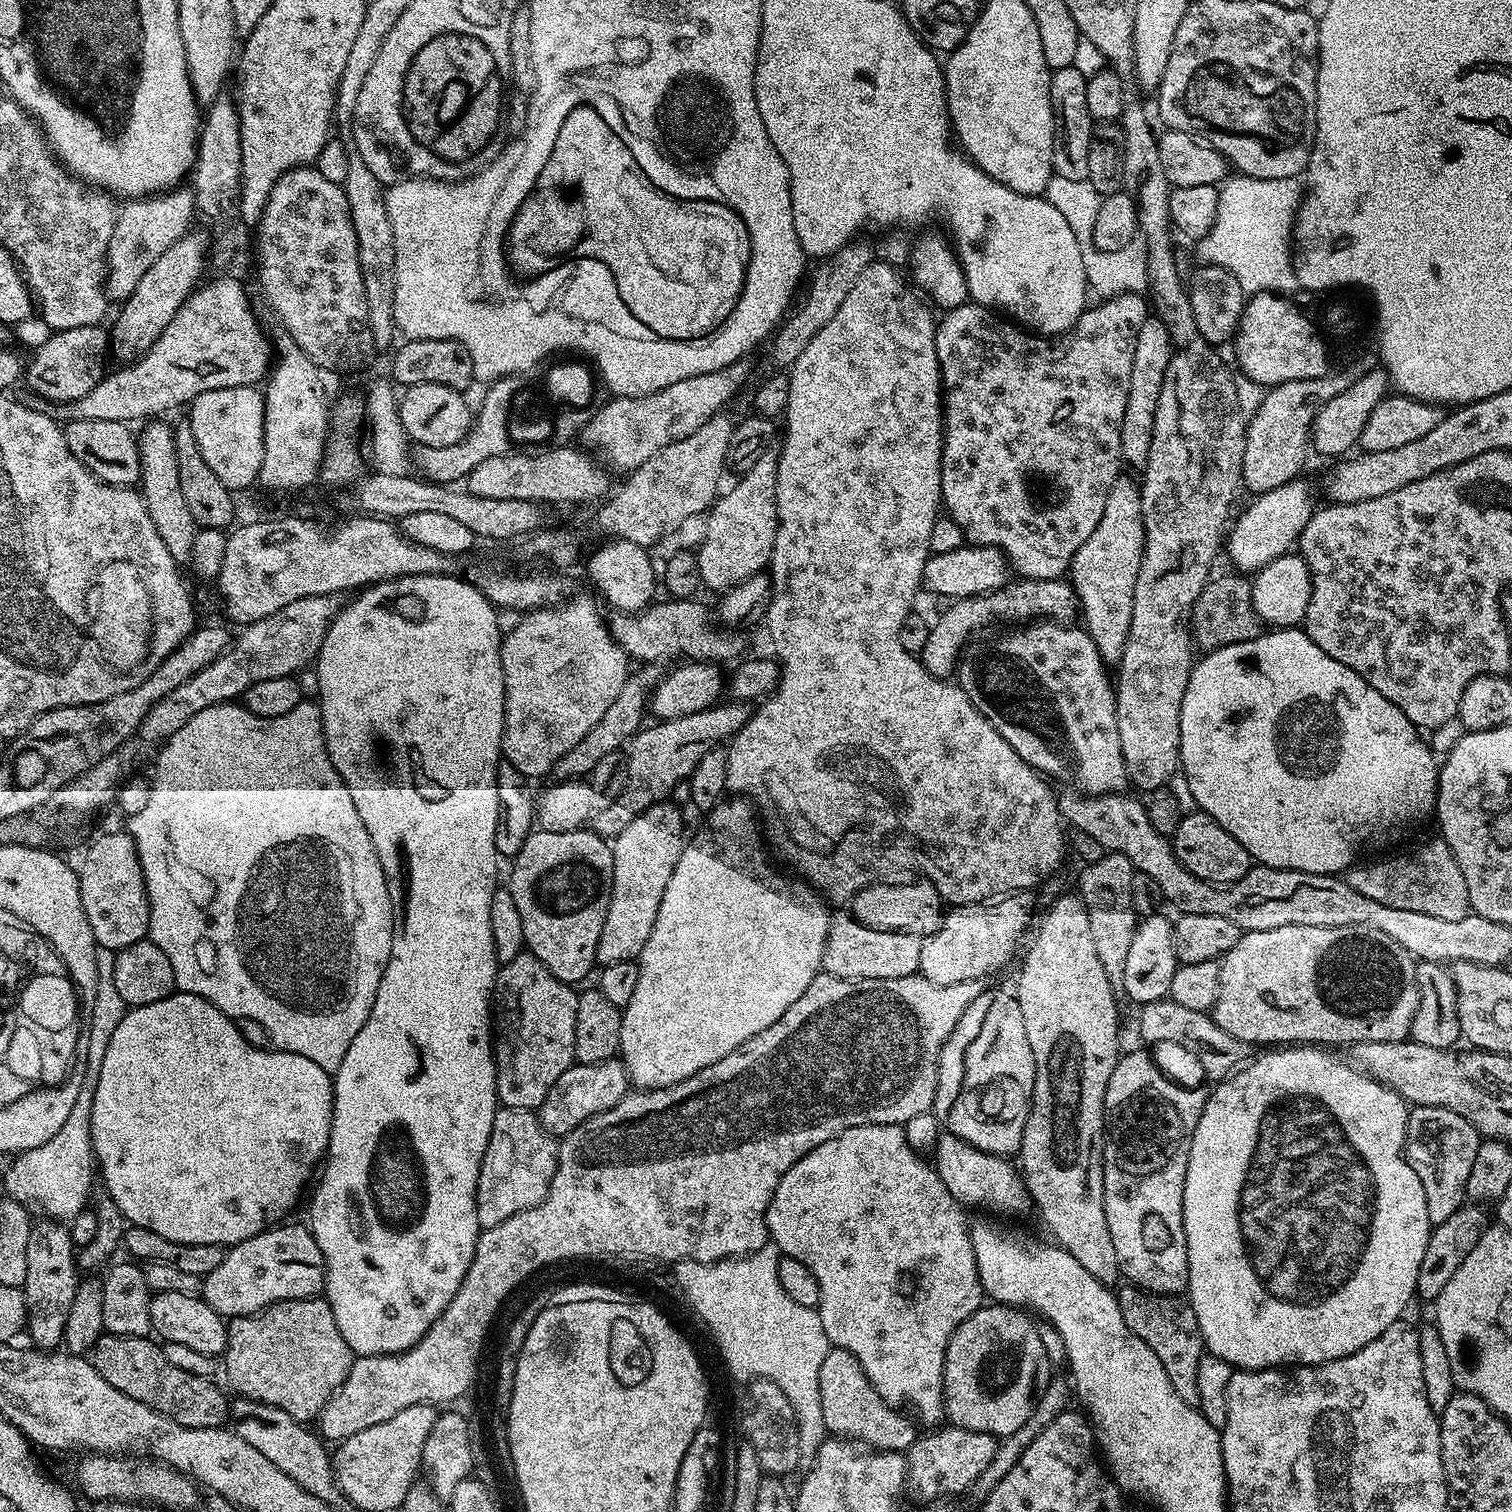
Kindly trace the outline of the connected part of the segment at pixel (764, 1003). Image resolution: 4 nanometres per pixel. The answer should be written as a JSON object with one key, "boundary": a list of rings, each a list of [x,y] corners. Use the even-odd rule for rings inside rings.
{"boundary":[[[728,798],[707,813],[705,820],[708,821],[697,830],[696,837],[693,840],[691,837],[685,843],[682,854],[678,858],[678,866],[674,866],[670,874],[670,882],[666,882],[666,894],[662,894],[662,906],[658,906],[658,918],[654,922],[654,930],[650,930],[650,938],[646,938],[646,946],[642,946],[642,954],[638,957],[638,983],[634,989],[634,995],[630,997],[630,1002],[622,1010],[622,1038],[618,1056],[628,1069],[631,1083],[640,1090],[674,1086],[698,1074],[698,1070],[706,1066],[714,1066],[714,1062],[738,1050],[742,1042],[754,1038],[754,1034],[762,1034],[766,1026],[774,1026],[774,1022],[778,1022],[778,1018],[782,1018],[782,1014],[790,1010],[790,1005],[805,992],[810,982],[814,982],[814,978],[820,975],[824,967],[826,938],[832,921],[829,905],[823,895],[805,883],[803,879],[787,880],[772,865],[772,860],[768,857],[769,849],[762,839],[757,809],[747,799]]]}

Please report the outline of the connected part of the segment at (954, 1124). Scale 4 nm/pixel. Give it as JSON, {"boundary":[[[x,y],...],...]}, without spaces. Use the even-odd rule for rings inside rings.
{"boundary":[[[989,987],[970,1006],[966,1006],[966,1014],[962,1014],[960,1025],[955,1030],[955,1035],[960,1036],[960,1048],[946,1046],[940,1052],[940,1065],[936,1071],[936,1097],[932,1103],[934,1115],[938,1121],[939,1127],[949,1136],[956,1136],[962,1142],[974,1146],[982,1152],[988,1152],[990,1155],[1012,1158],[1017,1155],[1022,1146],[1022,1134],[1026,1126],[1028,1117],[1028,1107],[1032,1104],[1032,1091],[1036,1081],[1036,1063],[1034,1062],[1034,1050],[1030,1050],[1030,1038],[1026,1038],[1026,1022],[1022,1018],[1022,1006],[1018,1006],[1015,995],[1011,991],[1003,992],[1000,988]]]}

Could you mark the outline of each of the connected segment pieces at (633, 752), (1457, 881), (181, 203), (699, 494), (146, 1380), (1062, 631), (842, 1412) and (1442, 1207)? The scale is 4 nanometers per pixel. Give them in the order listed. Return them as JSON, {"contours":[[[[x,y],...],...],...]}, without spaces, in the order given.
{"contours":[[[[748,702],[724,703],[713,705],[698,714],[686,714],[682,718],[652,722],[652,725],[649,723],[641,727],[632,737],[626,752],[628,757],[626,786],[614,803],[599,809],[593,815],[590,821],[591,831],[605,838],[615,838],[618,834],[622,834],[622,830],[626,830],[626,826],[630,826],[630,822],[634,822],[638,814],[642,814],[642,810],[667,801],[674,786],[692,775],[694,766],[702,762],[702,757],[711,748],[721,747],[725,742],[731,741],[732,737],[742,730],[754,708]]],[[[1442,838],[1435,839],[1426,841],[1421,848],[1416,848],[1405,856],[1392,856],[1389,860],[1368,864],[1365,868],[1349,868],[1346,873],[1348,885],[1358,890],[1358,894],[1366,894],[1366,898],[1374,898],[1374,902],[1382,902],[1382,906],[1394,906],[1394,910],[1418,910],[1418,914],[1434,914],[1434,918],[1466,918],[1472,907],[1470,894],[1466,890],[1466,878],[1462,878],[1462,870],[1448,843]]],[[[177,186],[155,196],[132,198],[116,213],[114,234],[110,236],[108,247],[108,267],[104,277],[104,291],[112,302],[123,302],[134,294],[134,286],[155,260],[172,243],[182,238],[193,227],[192,216],[196,206],[196,196],[191,187]]],[[[719,412],[710,417],[708,421],[704,422],[704,424],[702,424],[702,426],[700,426],[696,432],[690,434],[689,437],[669,444],[658,453],[654,454],[652,458],[646,460],[646,462],[644,462],[644,464],[642,464],[640,467],[634,471],[631,471],[625,477],[627,478],[626,482],[617,491],[615,489],[611,493],[611,496],[600,506],[602,508],[599,510],[596,516],[596,526],[602,533],[604,533],[602,535],[608,537],[609,539],[634,542],[635,545],[642,545],[647,548],[652,548],[656,542],[664,539],[666,536],[676,531],[684,522],[688,521],[690,518],[698,514],[703,515],[708,510],[708,508],[710,508],[712,504],[715,503],[715,500],[717,499],[719,493],[718,484],[720,482],[722,472],[725,472],[727,467],[729,442],[730,438],[733,436],[735,425],[735,419],[732,420],[728,415],[726,415],[726,412]]],[[[104,1334],[93,1345],[90,1359],[98,1374],[102,1374],[102,1378],[106,1378],[114,1390],[122,1390],[122,1394],[130,1394],[130,1398],[150,1406],[150,1410],[166,1414],[166,1418],[178,1422],[178,1426],[218,1428],[229,1419],[230,1400],[224,1397],[225,1389],[220,1389],[215,1379],[190,1374],[172,1365],[155,1339]]],[[[1028,622],[1015,630],[1005,631],[1008,632],[1005,636],[994,637],[989,644],[977,639],[975,642],[969,643],[961,655],[958,665],[958,683],[960,689],[970,698],[970,702],[974,702],[976,709],[992,723],[994,730],[998,730],[998,734],[1002,734],[1002,738],[1006,738],[1006,742],[1010,742],[1010,746],[1014,746],[1014,750],[1031,768],[1035,768],[1037,772],[1053,781],[1056,779],[1061,780],[1064,784],[1069,784],[1072,787],[1069,789],[1085,796],[1104,796],[1107,792],[1120,794],[1129,787],[1130,781],[1126,762],[1122,756],[1122,741],[1118,738],[1114,680],[1110,675],[1109,665],[1105,664],[1104,659],[1101,658],[1098,646],[1094,646],[1088,631],[1080,626],[1072,627],[1076,626],[1065,626],[1060,622]]],[[[833,1347],[826,1354],[826,1358],[822,1358],[822,1370],[818,1370],[818,1394],[822,1394],[822,1418],[826,1418],[828,1432],[833,1437],[859,1442],[878,1452],[899,1452],[901,1454],[907,1453],[908,1447],[916,1441],[917,1421],[911,1415],[903,1416],[900,1413],[903,1411],[897,1410],[887,1400],[882,1399],[878,1390],[874,1390],[870,1378],[866,1378],[858,1358],[854,1358],[854,1354],[846,1350]]],[[[1422,1106],[1409,1111],[1404,1131],[1404,1156],[1410,1170],[1418,1174],[1422,1190],[1426,1190],[1426,1214],[1433,1226],[1445,1222],[1465,1203],[1466,1178],[1470,1178],[1470,1169],[1481,1143],[1480,1133],[1466,1122],[1466,1118],[1462,1118],[1462,1114],[1454,1114],[1454,1110]]]]}

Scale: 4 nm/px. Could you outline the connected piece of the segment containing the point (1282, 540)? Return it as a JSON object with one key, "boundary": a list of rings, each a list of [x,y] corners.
{"boundary":[[[1297,478],[1269,492],[1259,493],[1256,500],[1226,532],[1226,556],[1237,564],[1239,571],[1252,574],[1279,556],[1287,556],[1297,547],[1306,522],[1310,522],[1314,511],[1312,488]]]}

